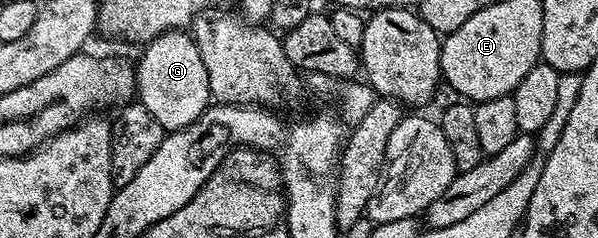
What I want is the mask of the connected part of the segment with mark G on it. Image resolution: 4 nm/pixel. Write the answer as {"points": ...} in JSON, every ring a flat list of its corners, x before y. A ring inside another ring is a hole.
{"points":[[174,29,171,33,160,35,156,39,145,42,142,58,136,61,136,97,141,105,152,111,156,123,164,131,183,129,194,125,196,119,205,109,210,108,212,98,208,87,208,71,204,67,204,59,200,59,200,51,196,47,193,36,181,29]]}

